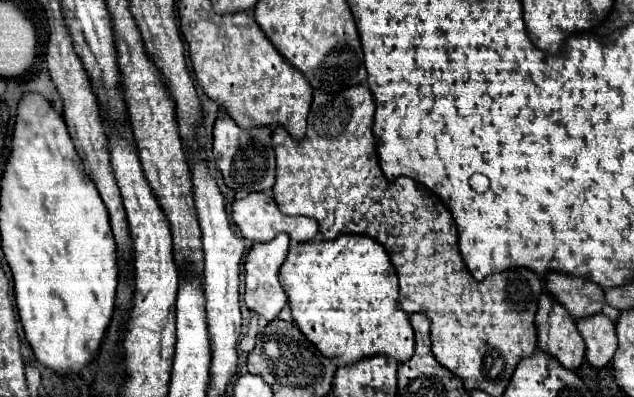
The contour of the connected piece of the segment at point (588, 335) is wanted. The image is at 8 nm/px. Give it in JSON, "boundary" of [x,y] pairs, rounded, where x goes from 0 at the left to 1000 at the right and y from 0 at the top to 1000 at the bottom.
{"boundary":[[[953,791],[915,801],[909,816],[924,861],[924,907],[940,927],[956,922],[975,877],[972,816]]]}

